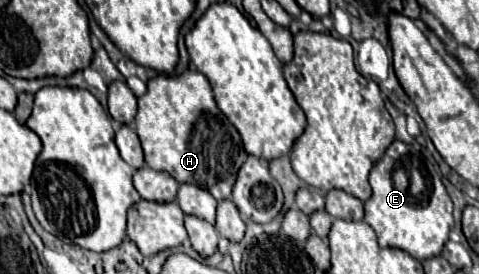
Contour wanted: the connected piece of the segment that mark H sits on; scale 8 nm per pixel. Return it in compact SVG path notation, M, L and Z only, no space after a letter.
M187 69L175 77L161 73L147 81L147 91L145 95L137 97L137 101L139 107L135 115L135 129L145 153L145 163L155 171L167 171L179 183L193 183L201 189L207 189L217 201L229 199L237 171L247 159L247 151L243 147L239 131L219 111L207 77L195 69Z

